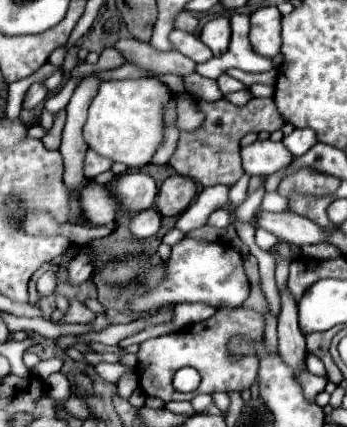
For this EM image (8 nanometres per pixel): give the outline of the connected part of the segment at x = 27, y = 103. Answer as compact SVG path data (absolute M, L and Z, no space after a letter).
M31 84L31 88L27 90L27 94L25 94L25 100L23 100L23 108L25 110L33 110L37 104L41 104L43 100L47 98L47 90L45 90L45 86L43 84Z

